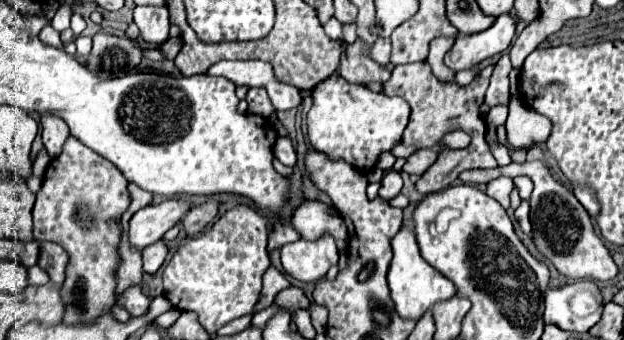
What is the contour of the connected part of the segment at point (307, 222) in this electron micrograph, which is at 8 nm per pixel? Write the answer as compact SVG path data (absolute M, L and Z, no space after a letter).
M303 200L291 212L291 224L305 240L319 240L325 234L331 234L339 246L339 250L347 248L349 236L345 220L333 212L331 204L321 200Z

